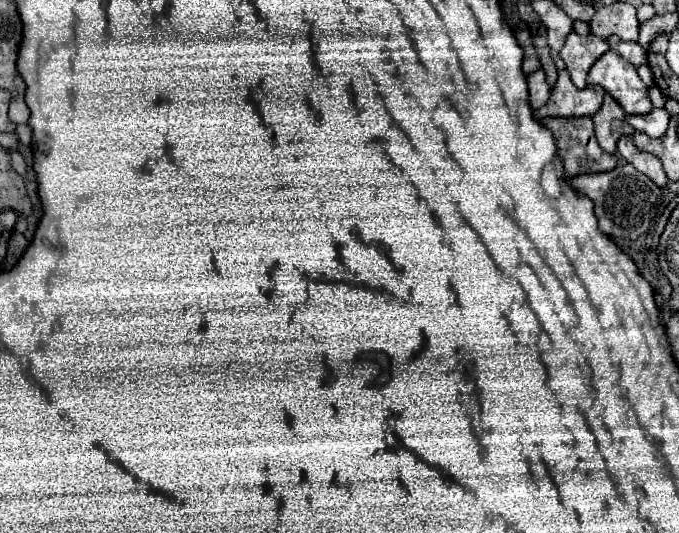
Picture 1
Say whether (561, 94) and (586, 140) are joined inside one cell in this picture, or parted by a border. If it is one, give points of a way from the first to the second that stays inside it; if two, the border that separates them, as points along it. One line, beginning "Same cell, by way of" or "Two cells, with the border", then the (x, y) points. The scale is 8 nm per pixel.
Two cells, with the border (539, 119), (543, 119), (546, 117), (576, 118), (592, 116)

